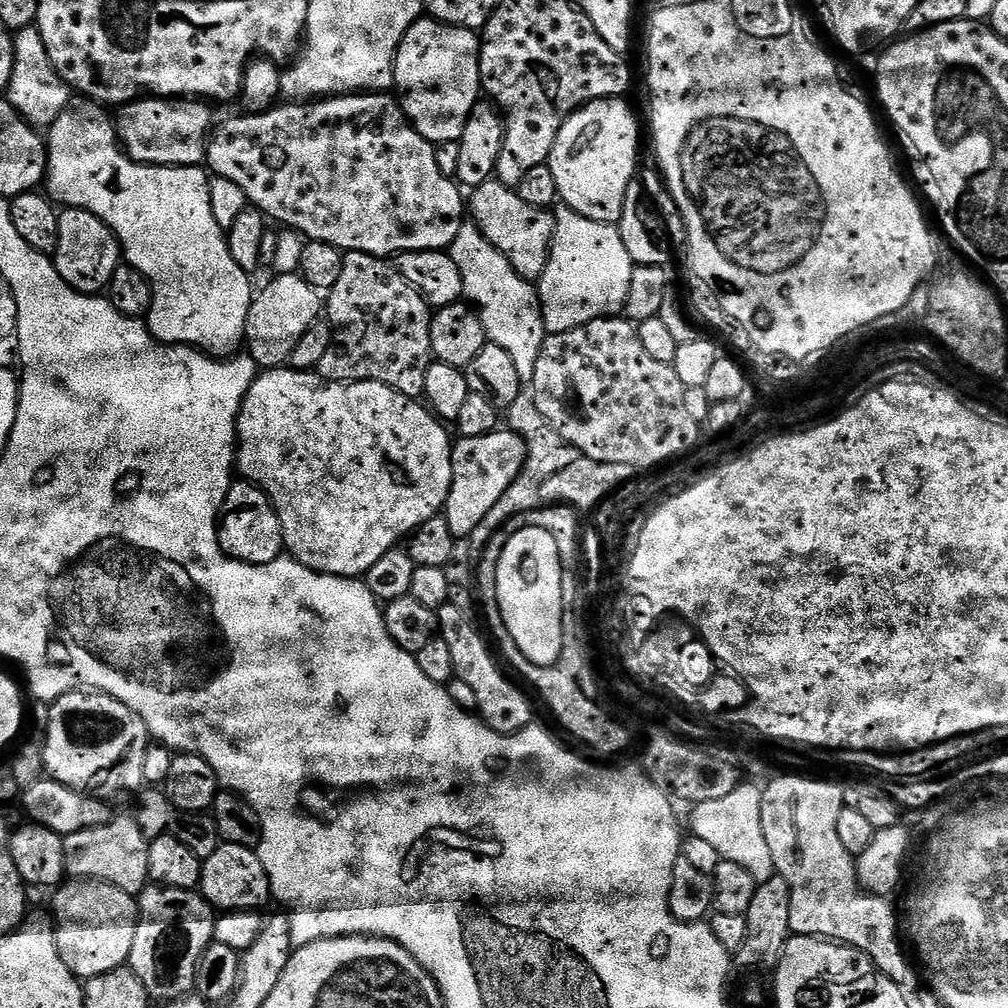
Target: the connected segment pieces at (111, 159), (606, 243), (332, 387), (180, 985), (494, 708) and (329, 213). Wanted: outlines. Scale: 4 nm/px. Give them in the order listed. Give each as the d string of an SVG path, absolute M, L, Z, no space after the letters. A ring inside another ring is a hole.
M87 98L79 102L69 104L58 122L47 129L47 195L57 205L81 208L102 218L102 222L110 226L120 241L123 259L152 283L152 305L146 323L148 331L161 344L195 348L213 358L231 358L237 355L245 343L244 331L254 287L248 281L251 280L249 273L244 272L238 262L234 262L225 229L214 222L214 210L210 210L209 173L200 166L161 168L159 164L137 164L124 151L120 137L116 135L115 119L110 115L109 109Z
M567 206L557 207L554 215L556 229L549 264L538 281L544 331L548 334L574 330L591 320L617 315L626 302L634 267L617 225L594 222Z
M291 366L269 368L257 375L240 407L240 417L236 423L236 468L243 479L258 485L272 499L282 522L287 555L302 566L315 572L325 572L327 576L360 578L370 570L370 566L374 566L374 562L378 562L378 558L382 558L382 554L411 536L412 531L422 526L422 522L443 513L452 485L453 446L453 441L448 440L448 432L443 427L447 428L419 399L403 396L398 390L382 382L354 380L339 384L333 380L323 380L312 370L299 372Z
M149 886L138 897L140 905L140 921L136 923L136 937L132 947L130 967L138 978L142 978L142 986L146 986L149 997L153 1001L181 1000L184 996L193 995L196 988L196 973L200 970L200 959L204 957L216 935L217 917L214 909L199 891L178 890L163 886Z
M455 602L446 603L438 609L438 632L444 637L446 646L450 646L450 655L454 657L455 679L467 682L478 697L479 719L495 732L505 734L521 732L529 727L533 720L532 708L528 705L527 698L500 673L500 668L496 665L497 657L489 641L480 637L479 630L468 621L467 614Z
M354 92L317 98L307 102L284 102L268 109L267 112L255 114L239 114L225 124L217 123L208 142L206 164L216 176L226 178L230 182L238 182L246 194L249 205L255 206L264 213L269 221L277 220L285 229L298 232L308 240L326 242L341 252L368 252L371 256L391 257L401 252L421 252L430 250L439 252L451 249L454 238L458 238L458 230L466 223L466 196L461 185L442 170L438 170L438 158L433 144L412 126L399 103L391 95L383 92Z

